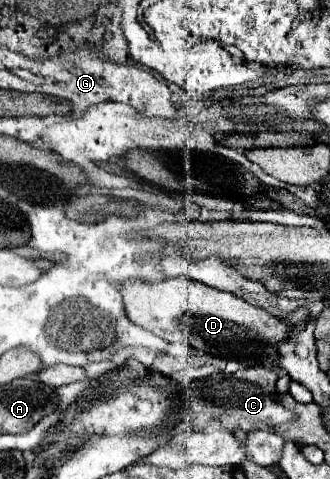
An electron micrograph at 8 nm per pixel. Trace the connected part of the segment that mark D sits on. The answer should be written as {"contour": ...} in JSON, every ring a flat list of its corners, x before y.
{"contour":[[188,277,166,279,154,285,134,281,124,285,122,295,126,315,136,325,156,333,170,343,188,343,204,353,222,359,236,359,244,365,276,367,280,361,276,345,290,335,288,323,274,317,266,309,248,305,232,293,206,287,204,283,196,283]]}

